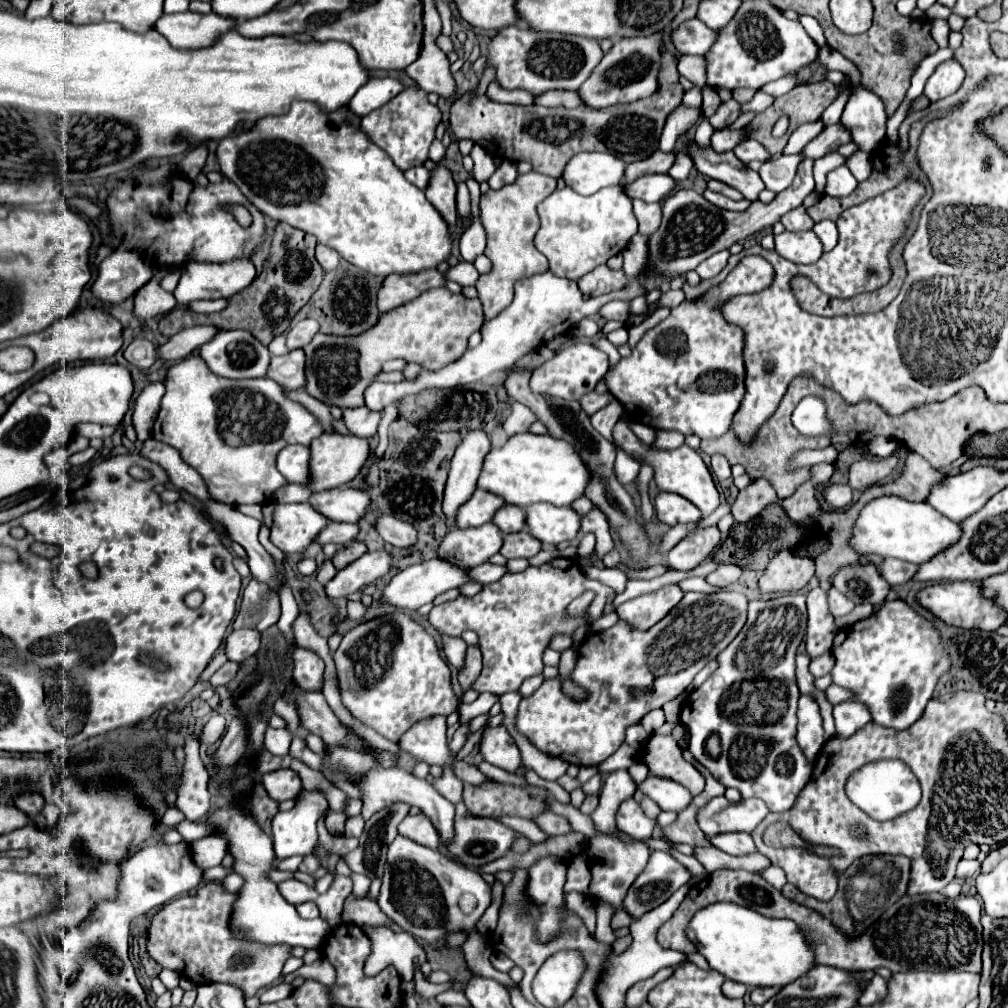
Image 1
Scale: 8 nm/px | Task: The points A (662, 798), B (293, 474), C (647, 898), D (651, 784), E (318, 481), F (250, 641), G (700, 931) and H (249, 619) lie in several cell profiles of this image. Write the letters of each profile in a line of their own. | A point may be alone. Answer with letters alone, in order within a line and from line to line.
A D
B
C
E
F
G
H

